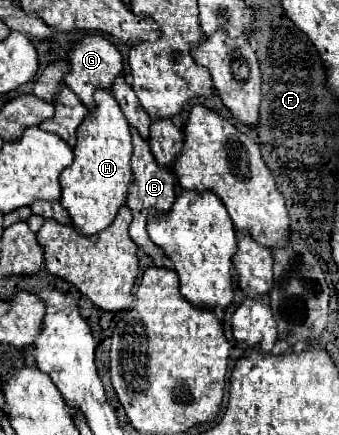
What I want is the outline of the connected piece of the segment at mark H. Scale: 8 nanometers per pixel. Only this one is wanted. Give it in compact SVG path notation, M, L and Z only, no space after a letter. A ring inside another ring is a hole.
M97 88L95 110L91 110L77 128L75 160L61 172L61 204L71 216L71 222L83 234L101 232L111 218L117 216L119 206L127 200L127 186L133 180L131 174L131 132L129 122L123 116L119 102L107 88Z

